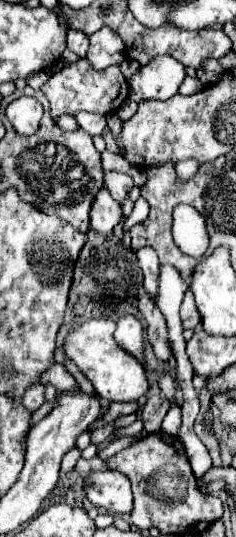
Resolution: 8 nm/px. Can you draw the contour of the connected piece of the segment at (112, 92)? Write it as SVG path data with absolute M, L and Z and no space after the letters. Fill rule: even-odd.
M80 59L72 65L66 65L62 71L54 73L42 85L42 93L50 101L52 119L58 119L60 115L76 115L78 111L108 115L108 113L114 113L122 105L122 101L128 97L128 83L118 65L112 65L104 71L96 71L88 63L88 59Z

